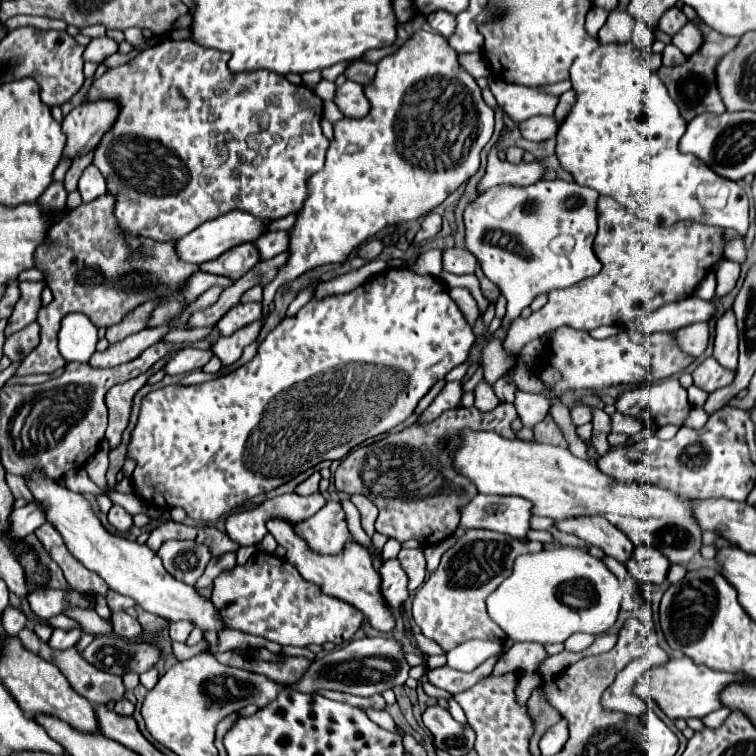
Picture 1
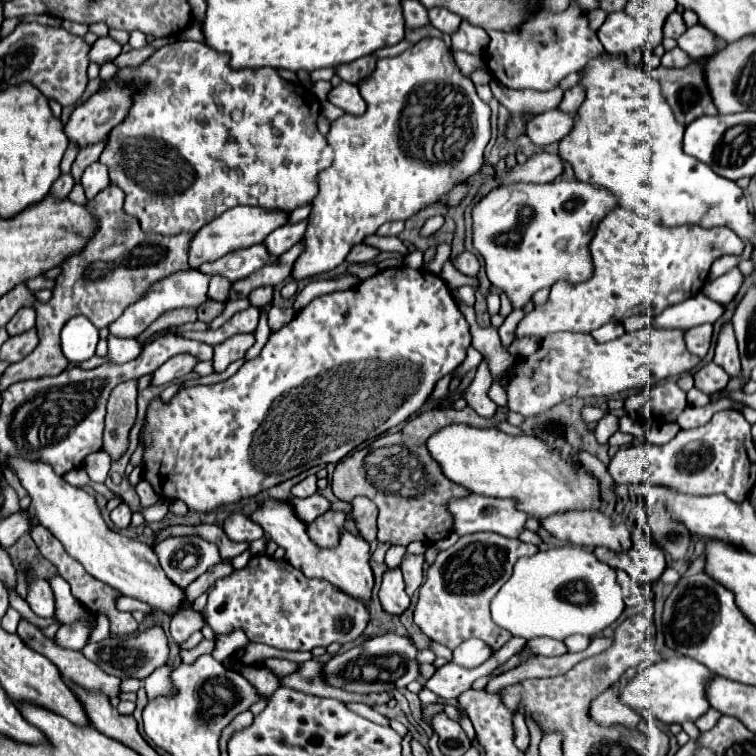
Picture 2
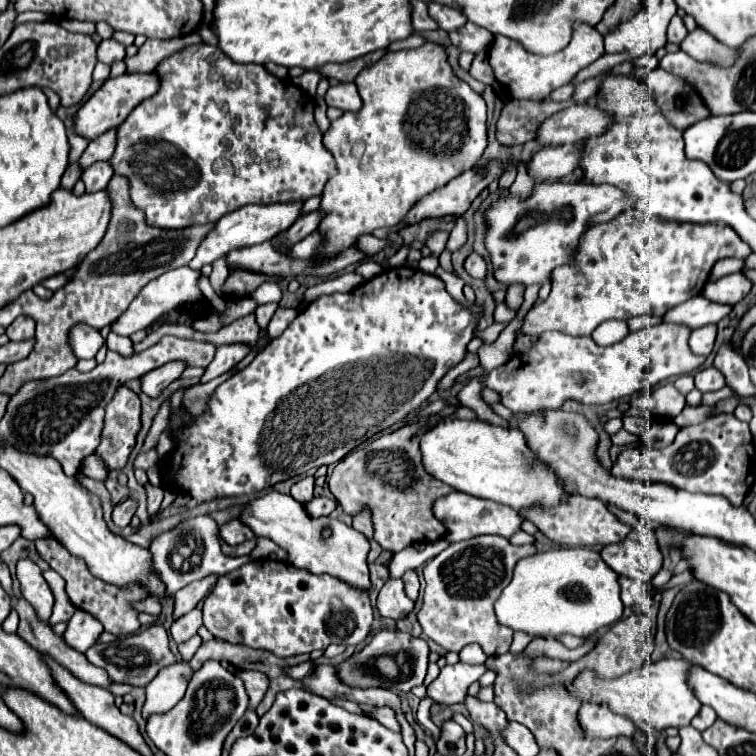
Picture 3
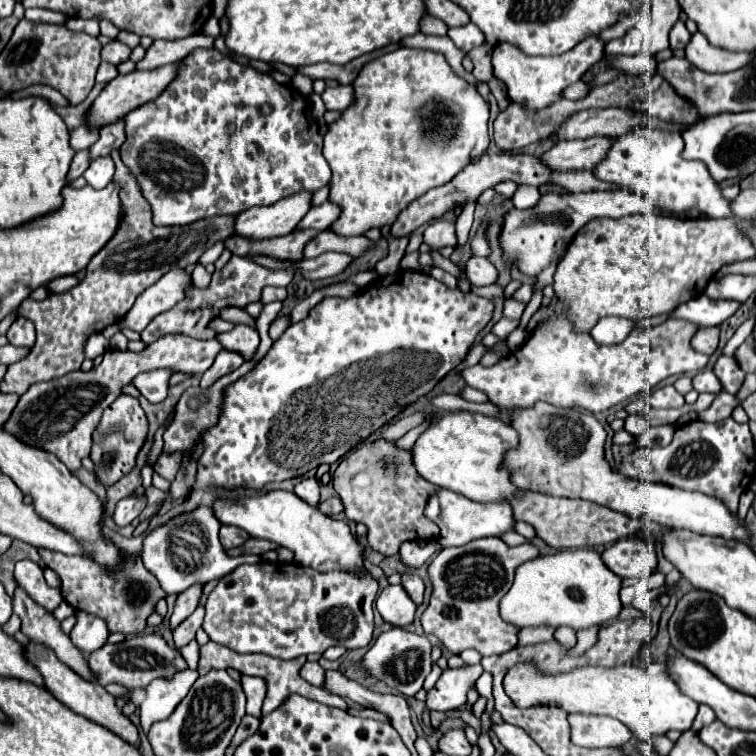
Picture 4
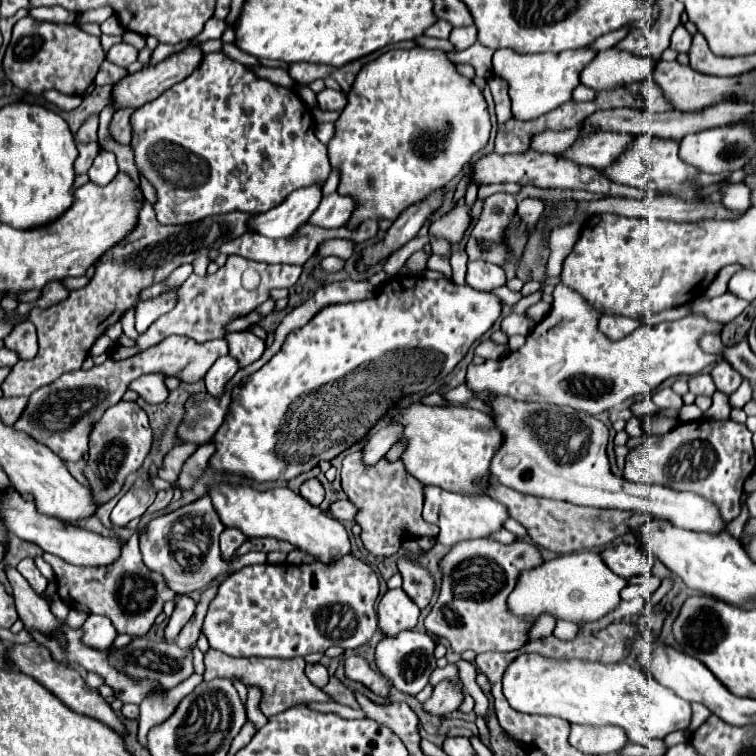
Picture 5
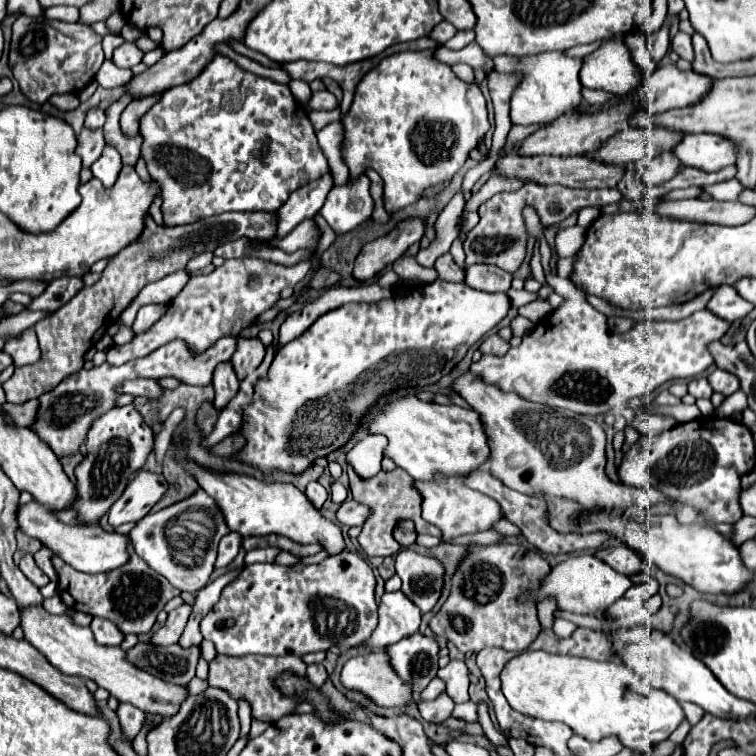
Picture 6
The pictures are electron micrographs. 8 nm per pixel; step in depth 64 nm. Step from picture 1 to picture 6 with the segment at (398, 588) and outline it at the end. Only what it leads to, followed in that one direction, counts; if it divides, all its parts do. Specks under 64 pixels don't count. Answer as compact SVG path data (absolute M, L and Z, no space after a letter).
M400 590L384 594L380 598L378 614L380 614L380 620L376 630L360 646L386 648L388 644L400 642L404 636L416 634L420 628L422 612Z

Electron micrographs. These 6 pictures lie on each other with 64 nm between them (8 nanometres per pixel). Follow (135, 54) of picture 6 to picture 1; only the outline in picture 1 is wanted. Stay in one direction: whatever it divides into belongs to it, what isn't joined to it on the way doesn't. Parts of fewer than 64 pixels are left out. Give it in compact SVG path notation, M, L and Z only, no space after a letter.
M100 36L100 38L94 38L94 40L86 46L84 60L102 64L102 62L104 62L108 56L112 56L114 52L118 52L118 42L114 42L114 40L108 38L108 36Z

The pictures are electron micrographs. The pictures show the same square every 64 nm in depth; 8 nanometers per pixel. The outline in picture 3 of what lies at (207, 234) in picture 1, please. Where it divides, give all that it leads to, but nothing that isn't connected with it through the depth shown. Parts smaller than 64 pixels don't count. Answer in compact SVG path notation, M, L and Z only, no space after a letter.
M292 202L292 204L268 204L268 206L244 206L238 208L232 214L226 214L218 220L216 228L202 240L194 260L190 262L192 270L200 270L204 264L212 264L214 260L218 260L220 256L228 254L230 250L242 248L242 246L252 246L252 244L262 244L262 242L270 242L274 236L278 236L280 232L284 232L286 228L290 228L298 216L302 214L302 206L304 202Z

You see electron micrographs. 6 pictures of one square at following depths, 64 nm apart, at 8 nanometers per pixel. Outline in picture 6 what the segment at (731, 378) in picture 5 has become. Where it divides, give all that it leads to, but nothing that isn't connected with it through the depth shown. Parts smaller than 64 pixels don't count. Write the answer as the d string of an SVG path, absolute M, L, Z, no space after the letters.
M714 370L712 374L708 374L708 382L710 382L712 390L720 392L722 396L730 396L740 388L738 378L726 370Z

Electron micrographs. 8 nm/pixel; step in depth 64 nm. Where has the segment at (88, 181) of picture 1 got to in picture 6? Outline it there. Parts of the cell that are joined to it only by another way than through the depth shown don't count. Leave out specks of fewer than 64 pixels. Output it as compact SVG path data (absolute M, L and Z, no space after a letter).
M106 146L104 152L102 152L102 156L92 164L92 174L104 186L112 188L112 184L116 182L116 178L120 174L120 168L122 168L122 160L120 160L118 150L114 146Z

